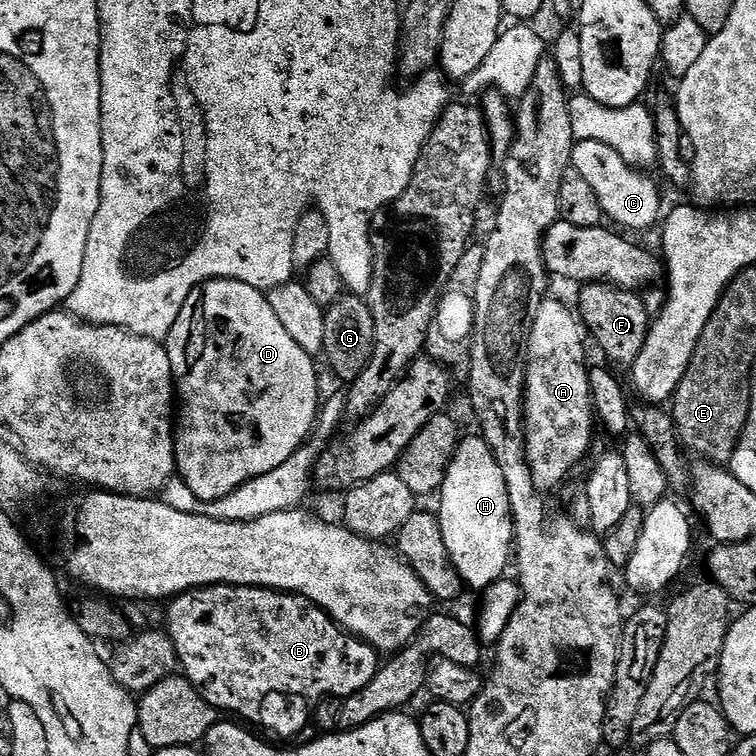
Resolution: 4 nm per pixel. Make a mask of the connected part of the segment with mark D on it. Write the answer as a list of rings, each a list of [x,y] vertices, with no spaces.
[[[207,280],[205,284],[192,291],[190,298],[182,306],[182,314],[178,314],[178,322],[174,322],[174,330],[170,330],[166,347],[179,404],[178,423],[174,428],[176,472],[179,479],[183,480],[186,486],[190,486],[190,490],[194,490],[199,500],[206,502],[221,500],[230,495],[238,486],[262,474],[270,474],[270,470],[282,466],[282,462],[286,462],[286,458],[290,458],[290,454],[298,451],[311,436],[318,415],[318,405],[322,400],[322,395],[320,396],[319,390],[316,389],[316,368],[312,365],[315,364],[313,357],[308,356],[306,350],[302,350],[302,346],[298,346],[298,342],[290,338],[290,334],[286,334],[286,329],[282,326],[282,322],[278,322],[274,310],[270,310],[270,302],[261,289],[246,286],[246,282],[237,280]]]

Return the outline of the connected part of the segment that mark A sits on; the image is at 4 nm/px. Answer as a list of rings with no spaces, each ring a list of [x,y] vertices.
[[[545,298],[538,306],[536,321],[530,329],[528,346],[528,369],[524,383],[524,456],[528,460],[534,486],[541,493],[548,494],[572,472],[572,467],[583,458],[592,444],[594,409],[588,374],[589,365],[584,365],[584,348],[580,345],[582,324],[577,313],[553,298]]]

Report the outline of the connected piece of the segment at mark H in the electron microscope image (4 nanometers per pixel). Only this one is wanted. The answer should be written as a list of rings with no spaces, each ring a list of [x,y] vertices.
[[[465,435],[456,447],[438,493],[440,508],[436,510],[436,517],[443,542],[461,581],[476,590],[489,586],[484,592],[480,613],[474,619],[474,627],[485,645],[495,646],[499,644],[502,630],[506,630],[514,610],[520,604],[520,586],[515,579],[500,580],[493,584],[510,564],[515,528],[505,474],[483,435],[475,435]]]

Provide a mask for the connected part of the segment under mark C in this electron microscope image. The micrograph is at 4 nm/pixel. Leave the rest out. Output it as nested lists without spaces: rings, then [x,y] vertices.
[[[576,140],[572,146],[571,167],[578,174],[582,174],[582,178],[586,178],[587,184],[592,187],[594,195],[598,197],[605,217],[609,221],[612,219],[611,223],[617,229],[632,233],[644,232],[655,224],[657,227],[662,211],[660,212],[660,192],[656,189],[655,182],[641,169],[634,168],[625,162],[622,154],[618,154],[618,150],[606,146],[606,142]]]

